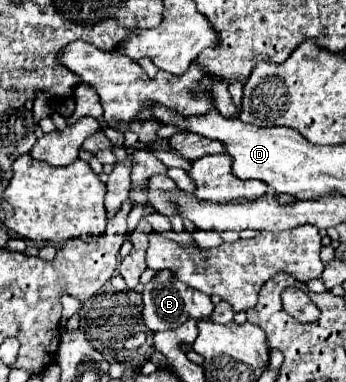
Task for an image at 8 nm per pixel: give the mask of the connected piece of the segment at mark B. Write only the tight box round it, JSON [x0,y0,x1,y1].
[143,271,213,333]

